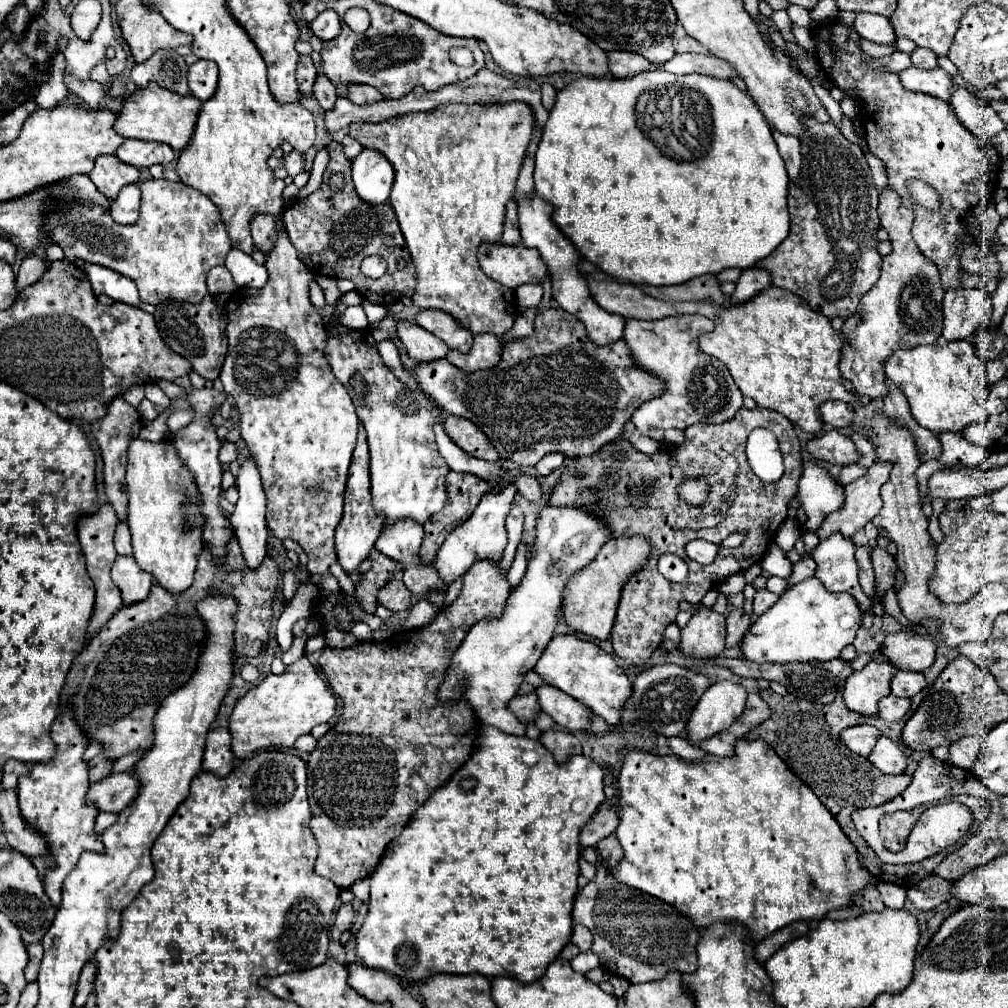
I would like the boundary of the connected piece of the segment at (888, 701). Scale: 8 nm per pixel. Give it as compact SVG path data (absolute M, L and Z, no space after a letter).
M888 694L878 702L878 716L882 720L894 722L894 720L904 718L908 708L910 708L910 700L908 698L898 698L894 694Z

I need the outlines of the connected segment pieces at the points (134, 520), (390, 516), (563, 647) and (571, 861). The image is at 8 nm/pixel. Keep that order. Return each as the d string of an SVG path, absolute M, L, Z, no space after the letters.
M132 438L128 446L128 466L126 466L126 492L128 492L128 528L132 532L132 548L138 566L150 572L158 584L170 592L184 592L194 578L196 560L202 552L202 528L206 518L200 514L202 496L194 474L180 460L174 442L150 442L142 438Z
M366 334L330 336L324 354L334 376L348 390L368 434L374 510L384 518L384 524L394 524L398 520L424 524L448 502L444 480L450 468L436 448L434 434L440 408L424 394L412 392L402 384L400 378L384 366L374 342L376 340Z
M568 634L554 636L550 640L534 670L542 676L546 684L552 684L566 692L568 696L576 698L578 702L588 706L594 714L602 716L608 724L618 724L624 700L630 696L632 690L632 682L610 654L606 654L600 646L588 640L580 640Z
M482 726L480 734L476 736L476 744L472 748L472 754L464 766L460 766L452 778L434 790L434 794L416 810L416 814L410 818L408 826L402 830L398 838L390 842L384 856L380 858L376 870L370 874L370 902L368 902L368 914L356 934L356 954L364 960L364 966L388 970L402 978L404 984L412 984L418 980L428 978L436 972L452 972L452 974L482 974L482 976L510 976L520 982L534 982L544 972L546 966L558 958L562 948L570 942L572 936L572 904L574 896L578 892L578 858L580 858L580 844L578 834L582 826L594 816L596 808L604 802L604 790L602 790L602 768L590 760L584 754L574 754L568 758L568 762L560 764L556 758L538 742L530 740L528 736L510 736L506 732L500 732L492 726Z

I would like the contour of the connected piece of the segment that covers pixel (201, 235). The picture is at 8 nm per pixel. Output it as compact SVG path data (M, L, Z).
M150 178L140 184L140 190L142 190L142 206L136 224L118 226L110 218L110 212L102 210L100 206L70 206L70 210L62 210L62 214L54 214L54 222L50 222L50 240L64 248L66 260L82 258L86 262L112 268L132 278L138 286L142 302L158 304L166 298L196 302L198 286L202 286L202 278L204 272L208 272L208 264L218 264L220 256L224 256L224 252L230 252L232 248L220 212L208 196L202 196L198 190L186 186L184 182Z

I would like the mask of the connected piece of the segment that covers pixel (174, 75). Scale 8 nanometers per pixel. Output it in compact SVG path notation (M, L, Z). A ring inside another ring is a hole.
M158 50L146 62L136 64L130 72L138 88L146 86L148 82L156 82L158 86L168 88L182 96L188 94L186 74L188 74L188 66L176 50Z

